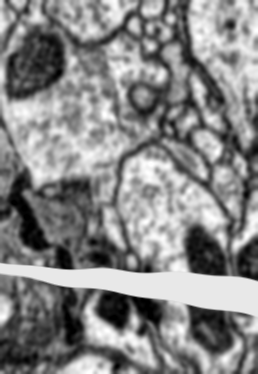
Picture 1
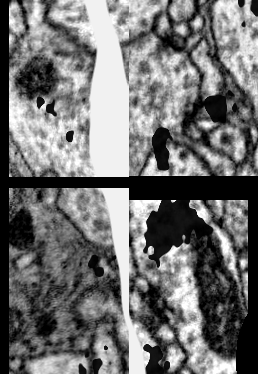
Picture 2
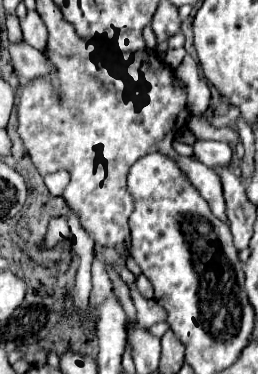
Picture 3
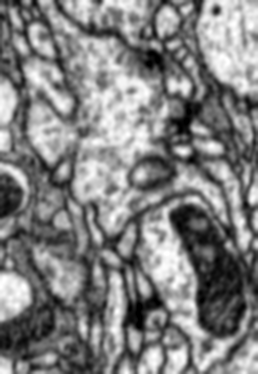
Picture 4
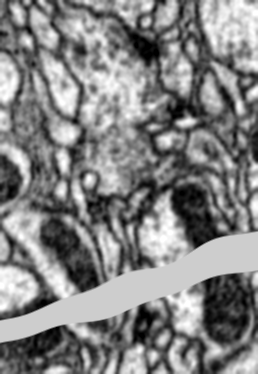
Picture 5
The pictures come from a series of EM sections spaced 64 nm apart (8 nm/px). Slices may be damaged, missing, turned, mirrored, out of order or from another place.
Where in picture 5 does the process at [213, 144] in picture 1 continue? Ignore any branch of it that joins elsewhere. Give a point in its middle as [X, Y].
[185, 120]

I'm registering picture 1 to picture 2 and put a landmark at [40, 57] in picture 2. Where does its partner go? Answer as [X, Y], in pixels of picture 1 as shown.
[44, 42]

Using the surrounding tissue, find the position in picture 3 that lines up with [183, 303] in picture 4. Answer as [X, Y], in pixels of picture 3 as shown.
[183, 303]

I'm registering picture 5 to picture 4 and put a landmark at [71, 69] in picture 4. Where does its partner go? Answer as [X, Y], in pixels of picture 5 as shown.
[68, 53]

